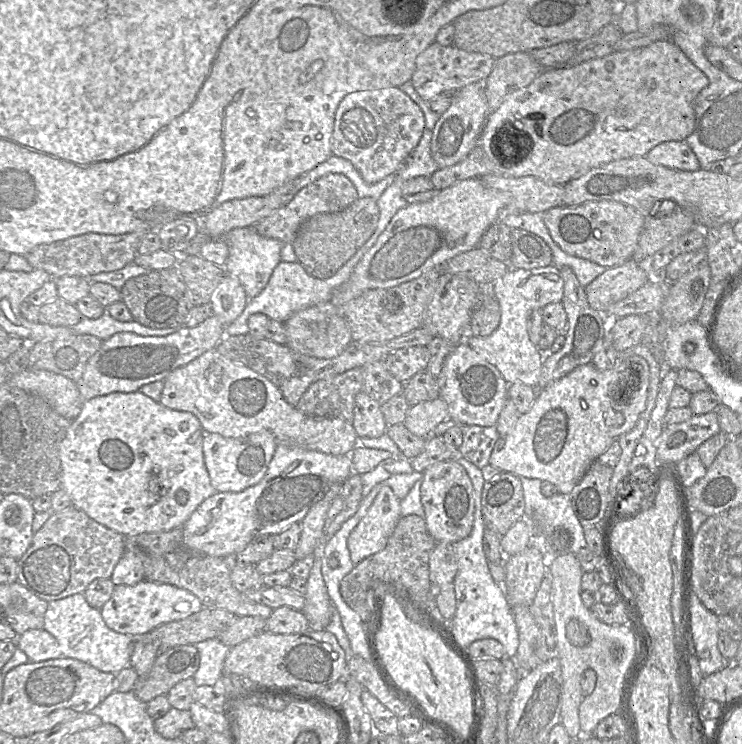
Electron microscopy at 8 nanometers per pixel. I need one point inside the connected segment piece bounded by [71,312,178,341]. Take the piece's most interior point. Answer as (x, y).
(103, 328)

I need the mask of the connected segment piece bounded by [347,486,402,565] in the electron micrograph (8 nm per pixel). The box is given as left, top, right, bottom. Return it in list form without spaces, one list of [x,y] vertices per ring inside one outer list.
[[[383,486],[366,515],[351,531],[347,547],[354,565],[382,550],[400,519],[400,499]]]

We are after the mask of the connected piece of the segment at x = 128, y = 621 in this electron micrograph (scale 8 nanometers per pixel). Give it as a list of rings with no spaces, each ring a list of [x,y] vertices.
[[[142,580],[134,585],[115,585],[110,599],[101,608],[101,615],[110,629],[130,636],[141,636],[163,624],[183,620],[202,608],[201,601],[188,590]]]

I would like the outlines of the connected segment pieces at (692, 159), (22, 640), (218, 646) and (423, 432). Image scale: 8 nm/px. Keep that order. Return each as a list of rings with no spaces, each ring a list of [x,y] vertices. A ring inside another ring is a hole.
[[[666,141],[653,147],[645,156],[653,164],[676,170],[701,169],[697,156],[685,141]]]
[[[31,629],[18,635],[16,645],[28,657],[29,662],[41,662],[62,657],[56,638],[43,629]]]
[[[217,638],[199,642],[194,646],[200,658],[198,670],[192,677],[195,685],[215,685],[224,675],[224,661],[230,648]]]
[[[437,397],[410,406],[406,412],[404,426],[414,435],[429,438],[436,426],[449,417],[446,402]]]

